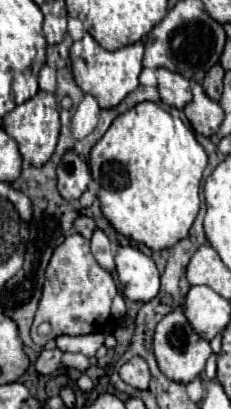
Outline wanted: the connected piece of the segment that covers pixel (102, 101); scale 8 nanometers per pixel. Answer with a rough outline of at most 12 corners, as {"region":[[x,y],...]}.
{"region":[[89,33],[69,57],[101,109],[139,87],[143,43],[111,53]]}

